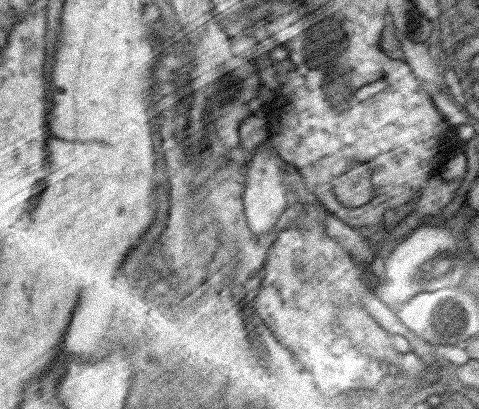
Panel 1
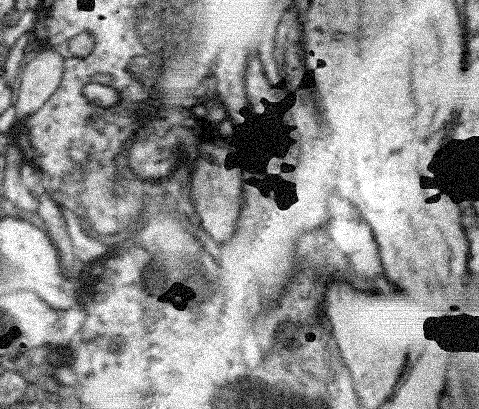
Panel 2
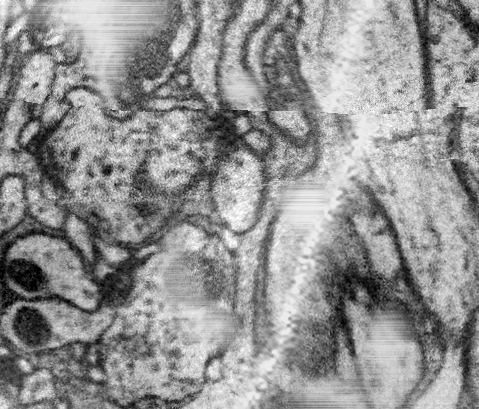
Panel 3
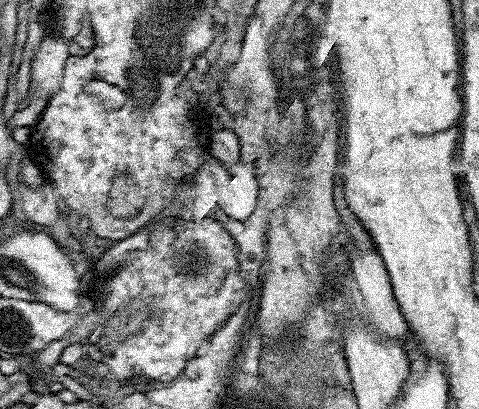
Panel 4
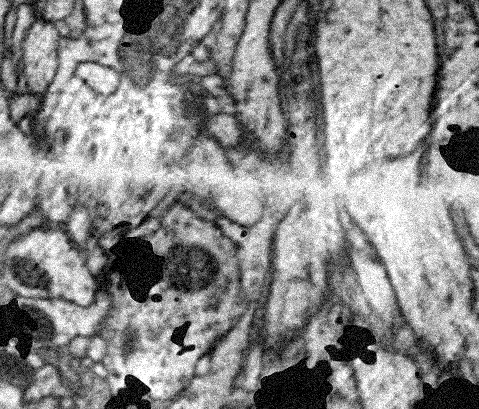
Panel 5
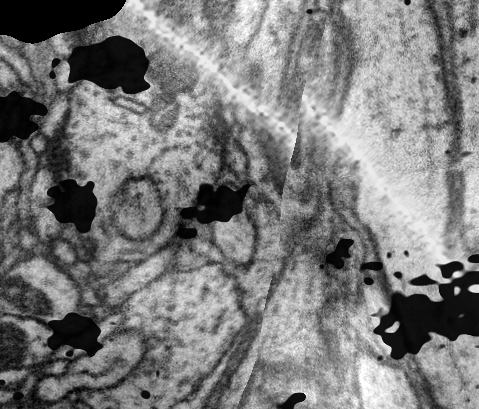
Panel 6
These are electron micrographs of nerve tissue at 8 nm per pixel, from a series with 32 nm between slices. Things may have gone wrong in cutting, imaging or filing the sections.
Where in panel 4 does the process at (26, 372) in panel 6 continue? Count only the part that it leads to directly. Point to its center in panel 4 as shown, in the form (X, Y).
(8, 367)

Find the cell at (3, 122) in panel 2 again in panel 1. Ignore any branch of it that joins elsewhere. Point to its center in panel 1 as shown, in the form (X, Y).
(448, 110)

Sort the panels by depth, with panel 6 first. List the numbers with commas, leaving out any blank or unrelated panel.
6, 1, 4, 5, 3, 2

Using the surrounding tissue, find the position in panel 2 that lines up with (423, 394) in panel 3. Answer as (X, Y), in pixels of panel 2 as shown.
(409, 384)

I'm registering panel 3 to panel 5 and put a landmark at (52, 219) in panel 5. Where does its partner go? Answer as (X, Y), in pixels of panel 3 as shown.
(50, 228)

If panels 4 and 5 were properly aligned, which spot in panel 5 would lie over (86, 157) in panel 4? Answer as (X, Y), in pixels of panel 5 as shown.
(89, 146)

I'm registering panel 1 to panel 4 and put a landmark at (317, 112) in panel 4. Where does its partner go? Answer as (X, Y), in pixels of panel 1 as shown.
(179, 119)

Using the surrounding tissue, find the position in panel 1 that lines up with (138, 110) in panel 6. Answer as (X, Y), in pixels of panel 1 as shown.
(361, 95)

